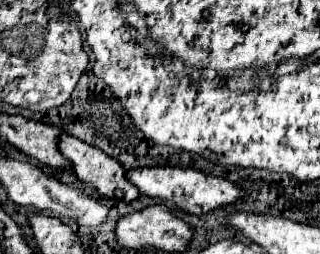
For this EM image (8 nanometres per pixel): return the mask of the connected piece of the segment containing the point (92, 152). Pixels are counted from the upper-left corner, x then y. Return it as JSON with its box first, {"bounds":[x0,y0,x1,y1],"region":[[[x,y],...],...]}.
{"bounds":[59,132,139,202],"region":[[[63,132],[63,134],[59,136],[59,150],[61,150],[61,154],[69,160],[75,178],[77,178],[79,182],[91,186],[99,196],[115,198],[115,200],[125,200],[125,202],[131,202],[131,200],[139,198],[139,190],[123,178],[123,176],[125,176],[125,168],[123,168],[117,160],[113,160],[111,156],[107,156],[103,150],[89,146],[89,144],[85,144],[85,142],[81,142],[81,140],[69,136],[67,132]]]}

